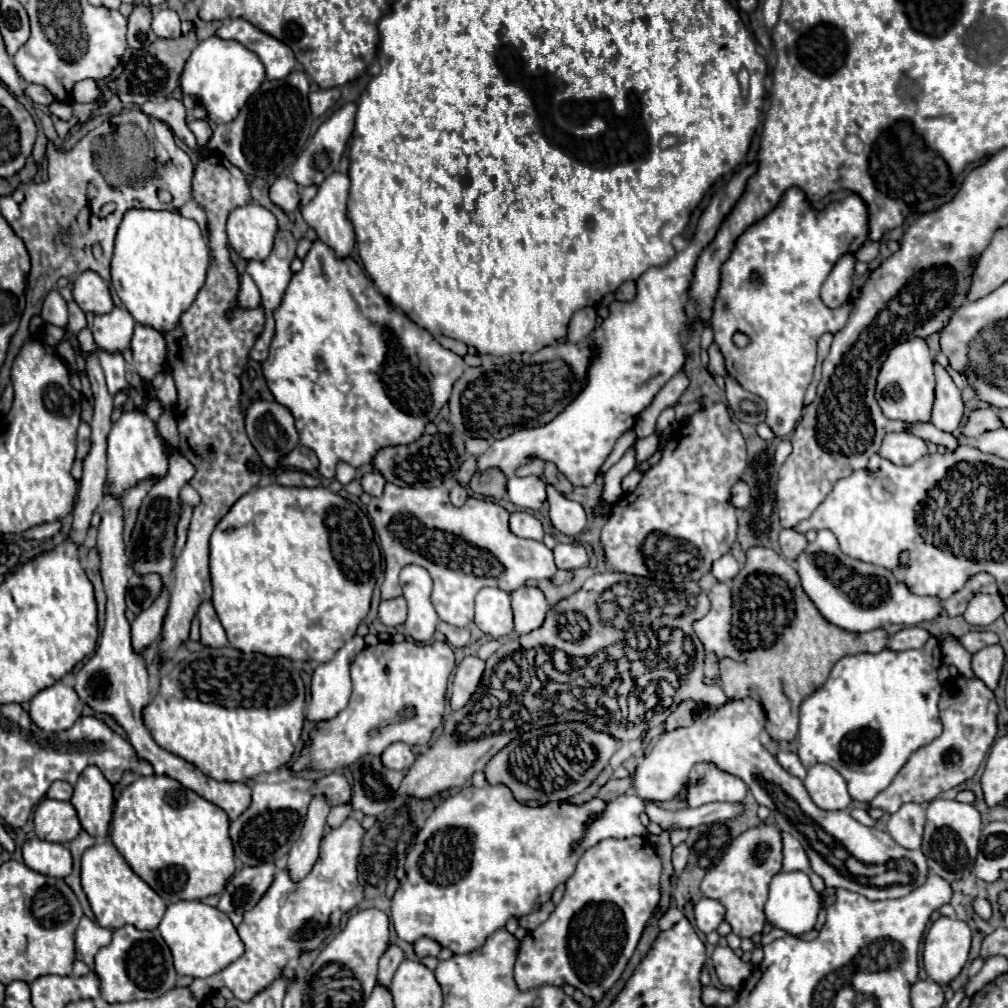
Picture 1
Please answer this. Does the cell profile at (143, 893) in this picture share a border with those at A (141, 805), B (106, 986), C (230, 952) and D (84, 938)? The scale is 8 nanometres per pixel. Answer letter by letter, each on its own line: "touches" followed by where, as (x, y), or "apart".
A: touches (135, 871)
B: touches (135, 927)
C: touches (162, 917)
D: touches (102, 925)

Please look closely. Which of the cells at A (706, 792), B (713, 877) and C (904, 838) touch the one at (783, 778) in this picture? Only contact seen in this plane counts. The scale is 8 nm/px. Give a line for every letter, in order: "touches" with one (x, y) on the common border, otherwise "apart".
A: touches (717, 769)
B: touches (777, 827)
C: touches (899, 844)

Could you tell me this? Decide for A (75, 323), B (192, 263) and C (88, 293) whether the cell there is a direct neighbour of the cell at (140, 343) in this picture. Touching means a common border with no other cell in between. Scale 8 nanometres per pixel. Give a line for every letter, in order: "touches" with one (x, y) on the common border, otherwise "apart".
A: apart
B: touches (150, 326)
C: apart

